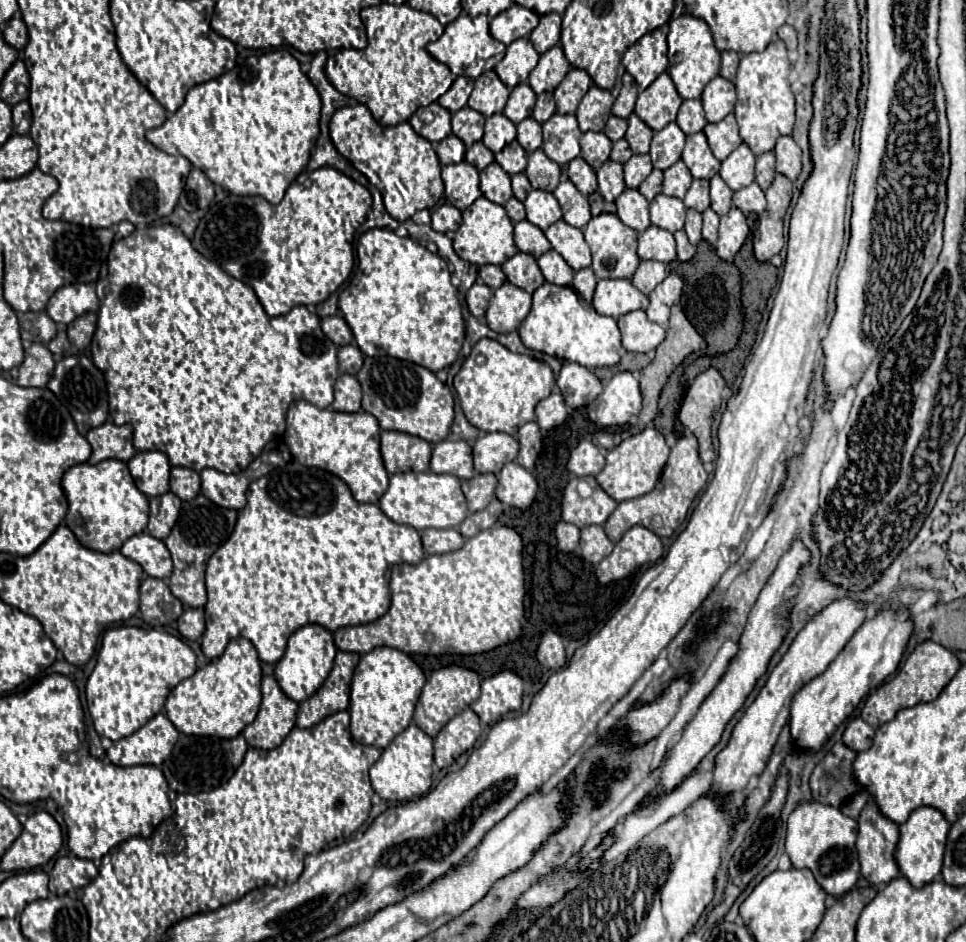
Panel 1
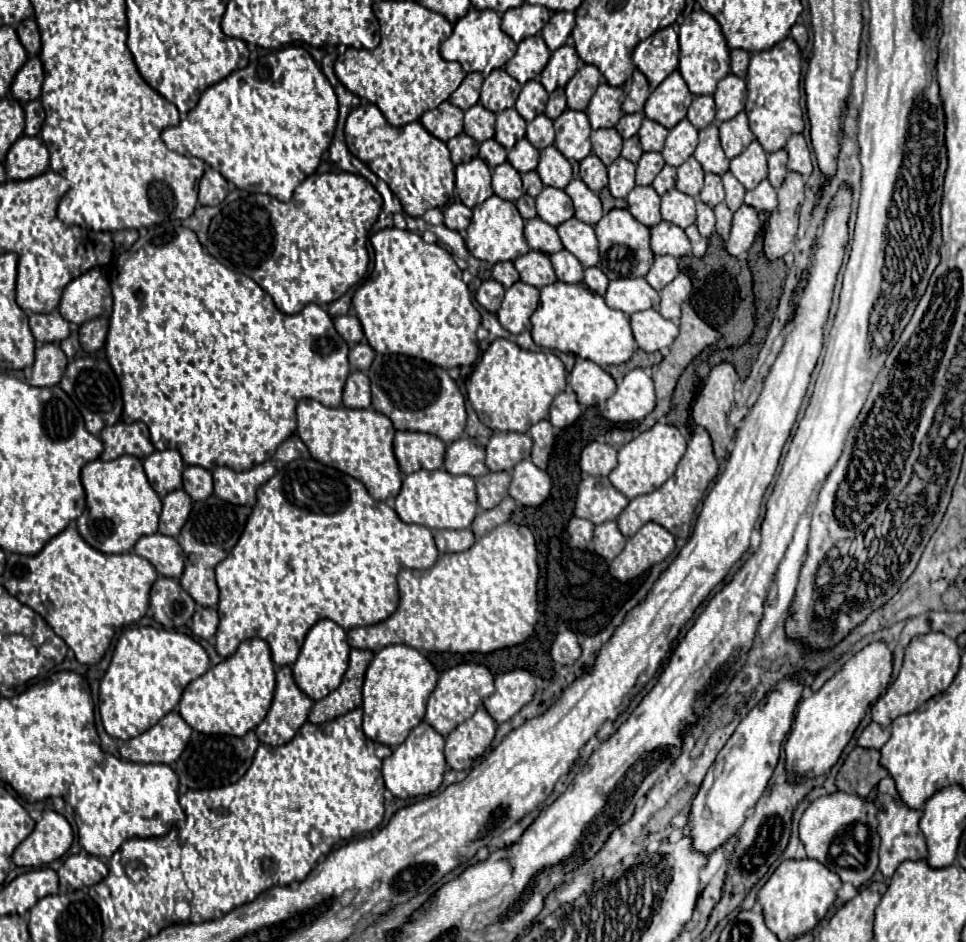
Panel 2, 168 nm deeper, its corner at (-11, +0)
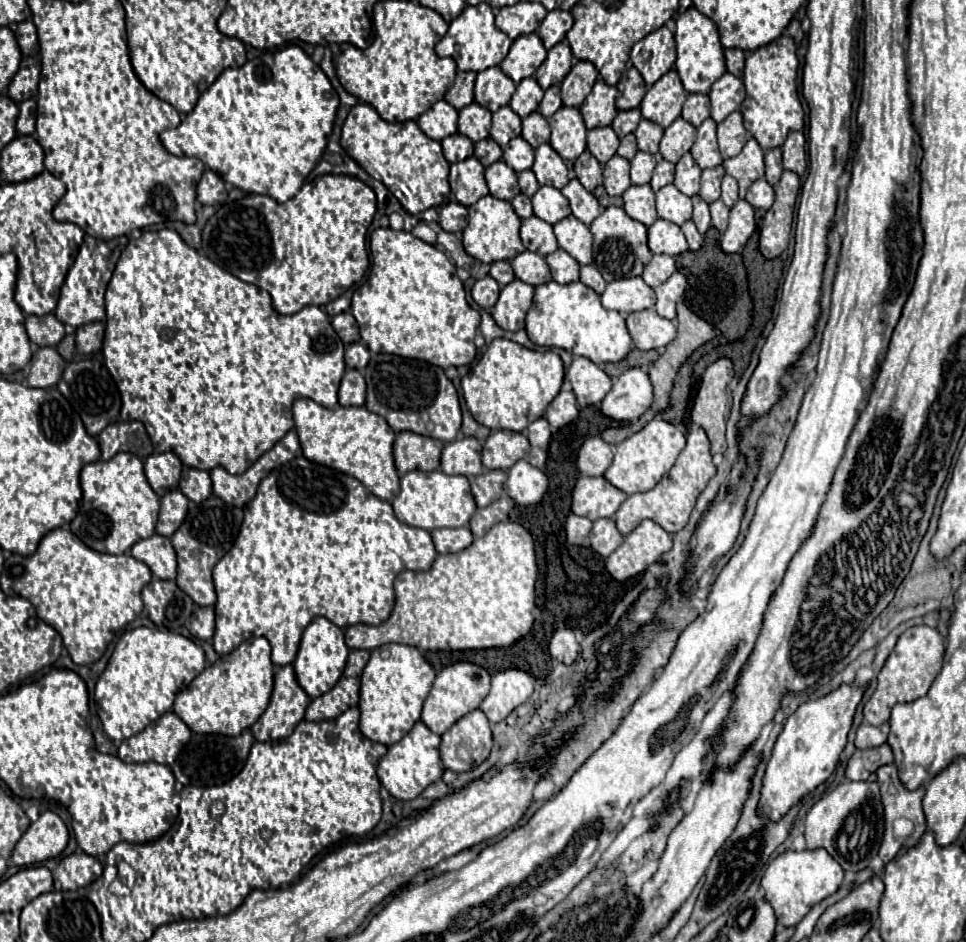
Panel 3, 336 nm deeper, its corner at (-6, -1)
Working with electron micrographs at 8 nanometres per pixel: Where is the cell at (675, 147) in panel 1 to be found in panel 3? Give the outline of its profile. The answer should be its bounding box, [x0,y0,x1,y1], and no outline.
[659,117,695,163]

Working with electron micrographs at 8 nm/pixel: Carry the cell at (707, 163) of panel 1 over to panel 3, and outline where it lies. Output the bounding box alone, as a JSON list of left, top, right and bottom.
[691,119,723,169]

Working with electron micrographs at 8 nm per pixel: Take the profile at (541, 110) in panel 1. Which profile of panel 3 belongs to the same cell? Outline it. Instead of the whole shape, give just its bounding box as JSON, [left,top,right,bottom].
[539,85,563,117]

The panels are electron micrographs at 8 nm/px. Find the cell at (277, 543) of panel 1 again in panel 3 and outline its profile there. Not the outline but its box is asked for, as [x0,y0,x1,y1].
[213,457,435,665]

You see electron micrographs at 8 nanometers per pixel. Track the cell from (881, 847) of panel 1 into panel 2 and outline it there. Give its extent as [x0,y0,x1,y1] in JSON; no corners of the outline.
[876,776,928,878]

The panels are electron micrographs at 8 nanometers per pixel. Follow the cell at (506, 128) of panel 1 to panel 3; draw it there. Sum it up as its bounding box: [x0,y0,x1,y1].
[491,107,521,147]

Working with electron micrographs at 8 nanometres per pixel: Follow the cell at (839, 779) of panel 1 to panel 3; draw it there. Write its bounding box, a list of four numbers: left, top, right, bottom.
[845,743,893,781]

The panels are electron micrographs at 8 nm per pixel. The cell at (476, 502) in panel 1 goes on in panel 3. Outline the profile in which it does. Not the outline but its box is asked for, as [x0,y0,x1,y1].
[469,471,507,507]

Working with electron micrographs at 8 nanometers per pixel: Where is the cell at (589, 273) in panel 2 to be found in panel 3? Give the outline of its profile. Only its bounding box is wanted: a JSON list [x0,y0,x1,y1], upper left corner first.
[581,265,605,295]

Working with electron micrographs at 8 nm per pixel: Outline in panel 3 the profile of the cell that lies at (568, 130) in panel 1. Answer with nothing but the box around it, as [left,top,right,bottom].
[551,107,587,161]

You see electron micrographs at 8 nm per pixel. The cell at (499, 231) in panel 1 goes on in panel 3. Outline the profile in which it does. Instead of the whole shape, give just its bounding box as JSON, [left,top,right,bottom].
[463,195,525,263]

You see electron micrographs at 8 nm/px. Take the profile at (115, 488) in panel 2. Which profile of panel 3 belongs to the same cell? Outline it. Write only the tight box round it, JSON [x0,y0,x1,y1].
[71,453,159,555]

